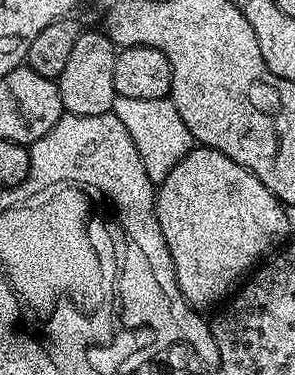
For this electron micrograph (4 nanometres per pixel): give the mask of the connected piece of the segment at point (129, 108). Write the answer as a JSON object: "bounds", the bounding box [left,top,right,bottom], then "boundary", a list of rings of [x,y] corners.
{"bounds":[112,96,194,186],"boundary":[[[117,96],[112,104],[112,113],[126,126],[134,147],[138,150],[138,158],[142,158],[142,166],[146,166],[146,174],[153,185],[159,186],[166,174],[186,158],[194,147],[190,130],[186,130],[186,122],[178,115],[174,102],[168,96],[162,98],[122,98]]]}

